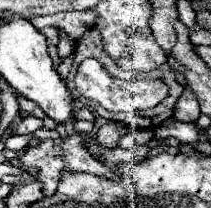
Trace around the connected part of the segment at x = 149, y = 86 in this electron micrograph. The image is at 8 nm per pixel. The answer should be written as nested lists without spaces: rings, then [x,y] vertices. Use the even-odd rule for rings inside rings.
[[[84,59],[78,67],[76,75],[76,87],[82,91],[84,97],[98,101],[108,111],[138,111],[138,109],[150,109],[156,107],[166,95],[168,87],[162,81],[150,81],[150,79],[114,79],[96,59]]]

